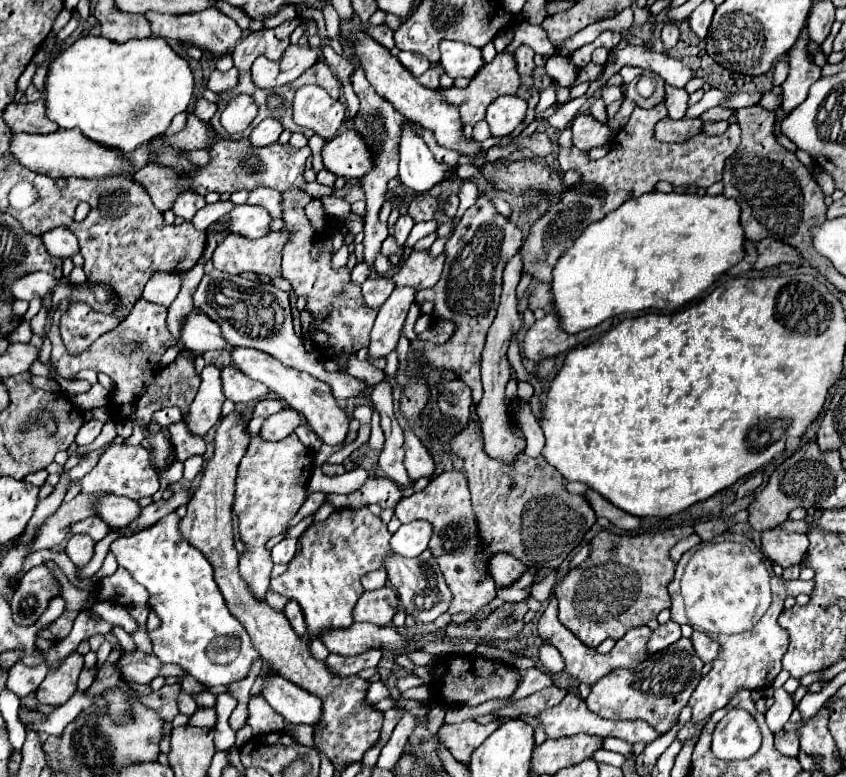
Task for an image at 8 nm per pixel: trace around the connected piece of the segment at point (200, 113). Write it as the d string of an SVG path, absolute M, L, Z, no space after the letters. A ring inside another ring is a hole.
M198 98L196 104L194 104L194 116L204 120L204 122L210 122L210 118L214 116L216 112L216 104L214 102L208 102L206 98Z

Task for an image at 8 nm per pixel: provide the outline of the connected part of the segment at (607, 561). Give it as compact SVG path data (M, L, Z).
M676 526L664 532L648 532L648 534L614 534L608 530L602 530L592 542L592 554L586 562L572 568L568 576L554 588L558 598L558 620L586 646L596 648L606 638L620 640L628 630L646 626L648 620L656 618L664 608L670 608L670 596L668 596L668 584L674 580L674 568L676 564L670 558L670 548L690 536L694 530L692 526Z

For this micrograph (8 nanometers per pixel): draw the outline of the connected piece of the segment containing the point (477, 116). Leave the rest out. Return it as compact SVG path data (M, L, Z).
M500 52L500 54L496 54L496 58L490 64L484 66L484 70L480 70L480 74L476 74L476 78L470 80L468 88L452 86L450 90L442 90L442 94L444 94L446 102L458 106L462 122L476 124L476 122L480 122L486 116L486 108L488 108L490 102L494 102L502 94L516 94L518 86L520 86L520 76L516 72L514 54L512 52Z

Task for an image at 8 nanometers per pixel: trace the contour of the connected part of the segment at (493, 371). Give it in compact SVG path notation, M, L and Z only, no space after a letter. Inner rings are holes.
M516 254L508 260L506 268L504 268L504 282L502 282L502 296L500 296L500 306L498 306L498 314L496 314L496 320L494 324L490 326L490 332L488 332L488 338L486 338L486 348L484 348L484 354L482 354L482 384L484 384L484 396L482 400L474 406L476 410L476 416L478 420L482 422L482 436L484 436L484 452L490 456L490 458L496 458L496 460L502 460L504 464L512 466L516 456L520 452L524 452L526 448L526 440L522 434L518 434L512 426L512 418L510 418L510 402L506 400L504 396L504 388L510 380L510 362L506 358L506 350L508 350L508 344L510 344L510 338L516 336L516 332L520 330L520 324L522 324L522 318L516 310L516 286L518 286L518 280L522 276L522 256Z

